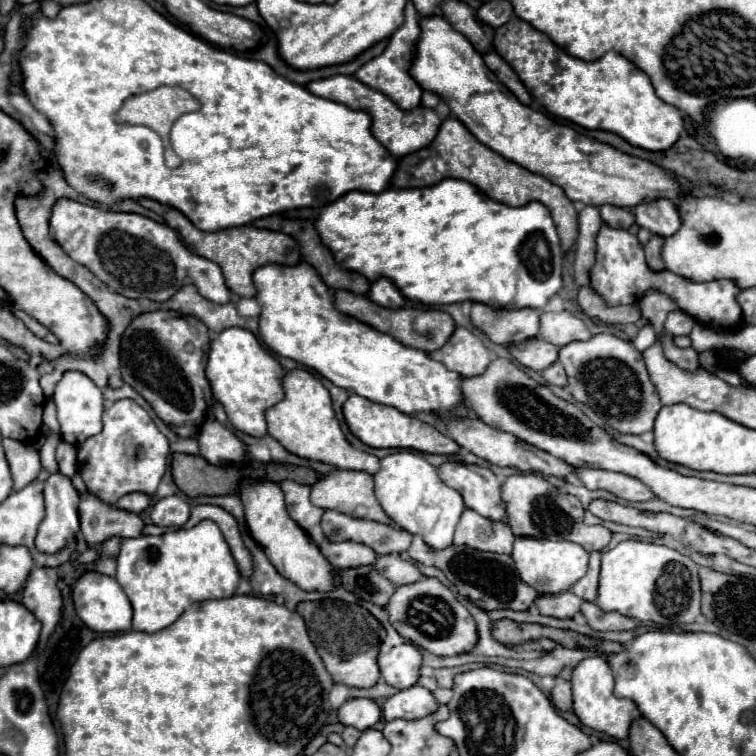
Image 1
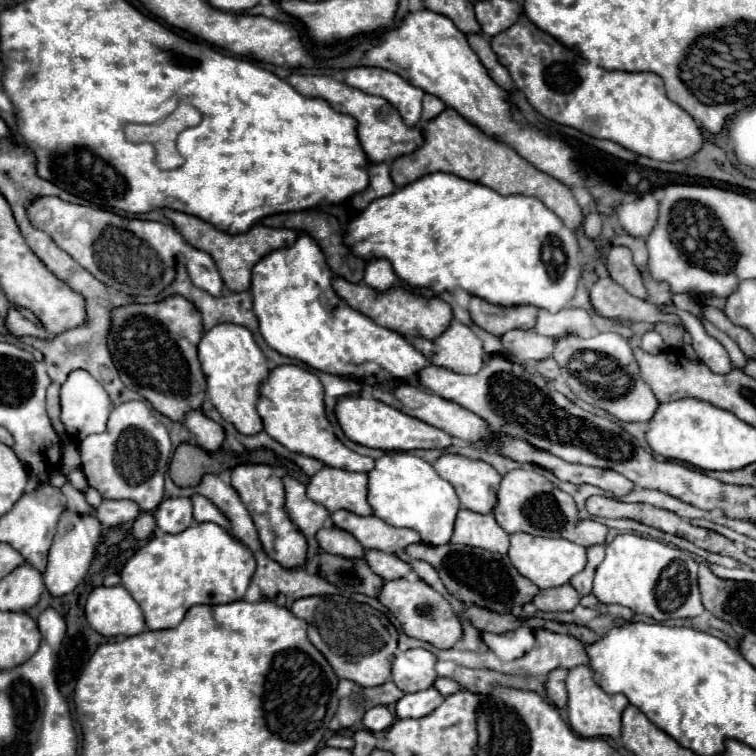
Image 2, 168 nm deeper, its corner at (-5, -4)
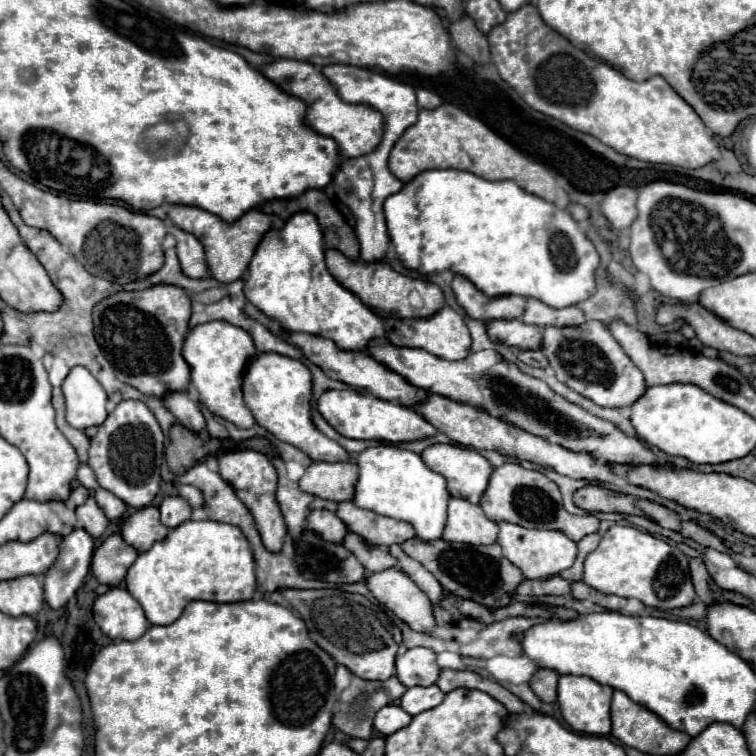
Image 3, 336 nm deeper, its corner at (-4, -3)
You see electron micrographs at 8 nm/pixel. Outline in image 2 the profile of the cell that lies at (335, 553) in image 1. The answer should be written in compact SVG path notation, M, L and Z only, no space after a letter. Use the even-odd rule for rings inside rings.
M321 528L321 532L317 532L317 540L319 546L329 554L345 558L363 558L363 546L341 528Z

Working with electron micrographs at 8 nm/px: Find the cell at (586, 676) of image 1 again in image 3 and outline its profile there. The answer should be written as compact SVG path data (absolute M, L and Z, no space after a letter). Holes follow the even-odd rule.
M562 675L558 681L558 705L564 721L576 731L586 735L608 735L612 731L610 705L612 705L614 689L608 685L600 685L590 677L582 675Z

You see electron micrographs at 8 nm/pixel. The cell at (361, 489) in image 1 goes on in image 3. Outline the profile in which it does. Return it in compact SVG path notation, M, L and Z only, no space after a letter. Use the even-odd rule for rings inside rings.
M314 461L304 477L300 489L328 501L354 501L354 489L358 481L358 467L352 463L326 463Z

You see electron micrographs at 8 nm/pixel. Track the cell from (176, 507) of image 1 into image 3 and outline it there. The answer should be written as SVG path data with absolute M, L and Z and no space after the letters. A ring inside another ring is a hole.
M166 497L160 505L160 521L168 527L168 529L174 529L178 527L180 523L188 521L192 515L192 509L188 505L186 499L182 497Z

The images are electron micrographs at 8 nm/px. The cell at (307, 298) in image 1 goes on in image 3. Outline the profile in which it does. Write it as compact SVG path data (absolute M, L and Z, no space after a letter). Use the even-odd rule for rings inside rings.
M298 213L286 221L286 227L280 231L268 231L248 267L248 281L244 283L246 299L256 305L268 319L274 319L284 333L308 333L330 339L342 351L364 351L372 339L388 341L382 319L368 309L356 295L346 291L336 279L328 273L324 263L324 241L320 225L314 215Z

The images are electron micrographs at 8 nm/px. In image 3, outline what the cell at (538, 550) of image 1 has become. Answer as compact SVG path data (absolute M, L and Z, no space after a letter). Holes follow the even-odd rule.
M500 523L498 545L504 551L504 557L514 563L526 579L550 579L564 569L570 569L576 561L576 543L570 541L562 531L542 531L542 529L524 529L514 523Z

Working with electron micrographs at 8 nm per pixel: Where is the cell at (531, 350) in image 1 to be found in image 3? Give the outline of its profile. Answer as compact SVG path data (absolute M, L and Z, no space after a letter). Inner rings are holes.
M520 319L490 321L486 327L492 341L496 339L520 351L538 351L542 347L542 329L522 323Z

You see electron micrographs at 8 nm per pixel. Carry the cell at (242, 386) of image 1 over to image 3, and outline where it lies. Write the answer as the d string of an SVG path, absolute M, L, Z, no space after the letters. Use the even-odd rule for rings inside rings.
M210 321L198 325L188 333L182 355L190 365L192 385L198 389L200 401L214 415L234 423L240 429L250 429L256 425L256 419L246 407L242 397L242 381L244 381L242 375L246 371L246 363L256 355L256 347L248 331L230 325L226 321Z

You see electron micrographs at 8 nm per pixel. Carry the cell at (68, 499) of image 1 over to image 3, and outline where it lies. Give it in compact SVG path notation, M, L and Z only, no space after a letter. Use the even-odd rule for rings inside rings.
M78 527L62 537L56 563L44 575L44 597L52 609L60 609L82 585L94 553L94 537Z

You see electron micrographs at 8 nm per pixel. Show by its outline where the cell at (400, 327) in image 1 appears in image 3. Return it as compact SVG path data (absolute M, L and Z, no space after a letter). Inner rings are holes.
M330 249L326 251L326 267L342 287L358 295L360 301L378 315L394 319L426 319L444 307L444 293L440 291L438 285L426 279L412 279L402 273L396 273L388 263L376 265L368 265L362 261L352 263L350 259L344 259L340 251Z

